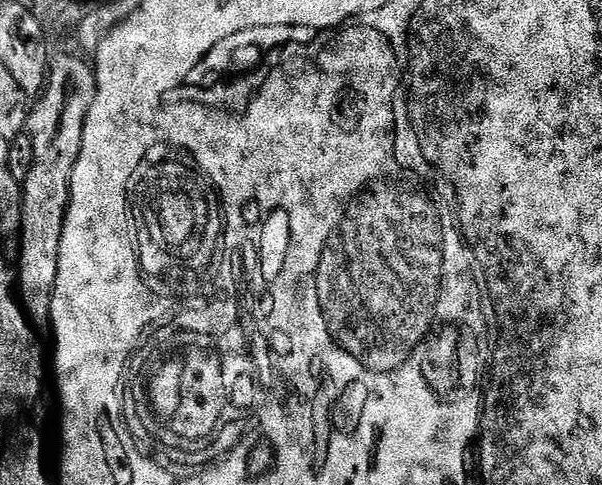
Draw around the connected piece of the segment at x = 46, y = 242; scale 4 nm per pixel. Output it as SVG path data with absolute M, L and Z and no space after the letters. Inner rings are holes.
M62 55L50 64L46 90L37 96L35 105L28 115L28 134L32 141L32 149L36 149L36 161L32 164L32 173L28 173L22 188L22 229L16 266L18 268L18 298L26 310L26 318L35 328L49 328L53 313L54 286L56 273L60 269L60 241L64 233L66 210L70 208L70 182L72 173L78 164L84 141L84 125L88 113L92 109L92 101L96 97L96 81L94 67L74 55Z

